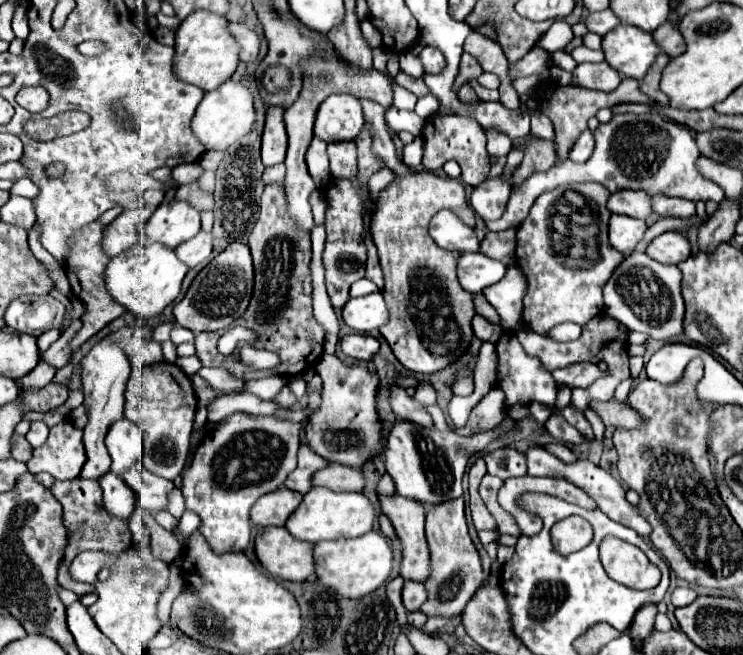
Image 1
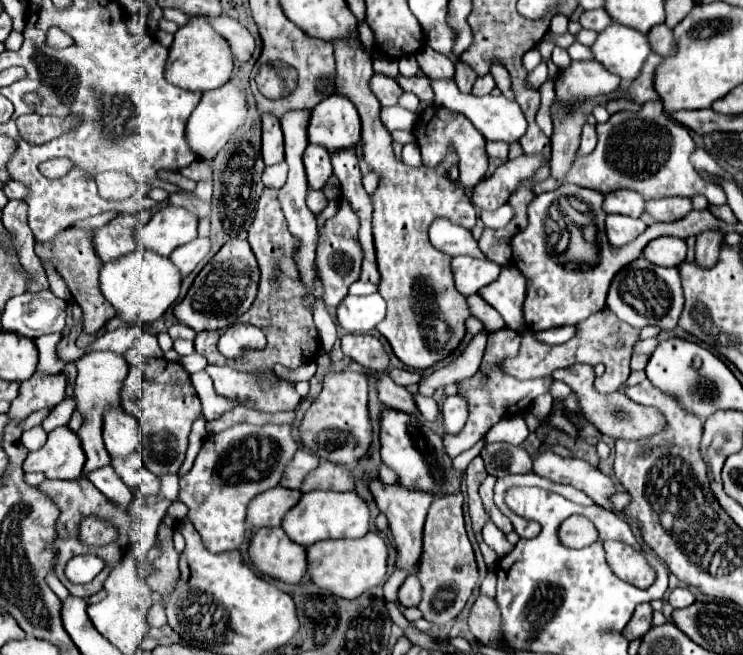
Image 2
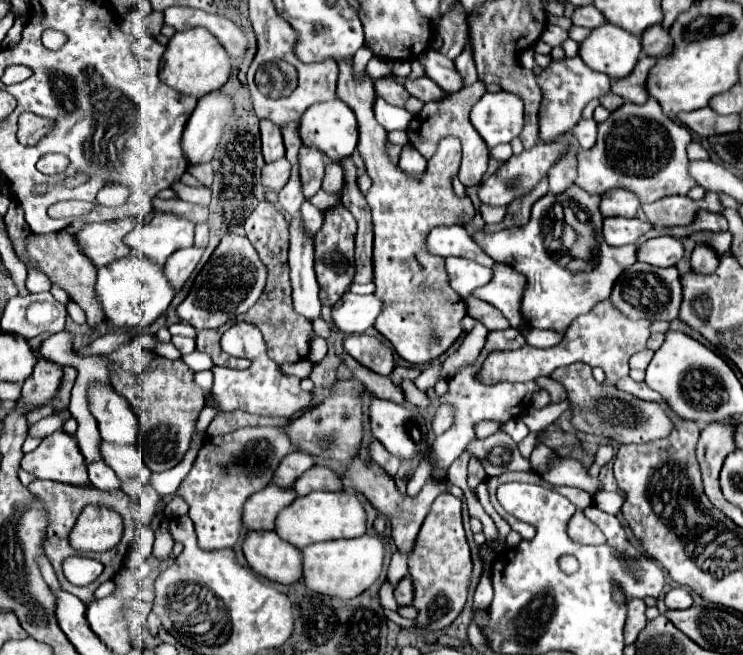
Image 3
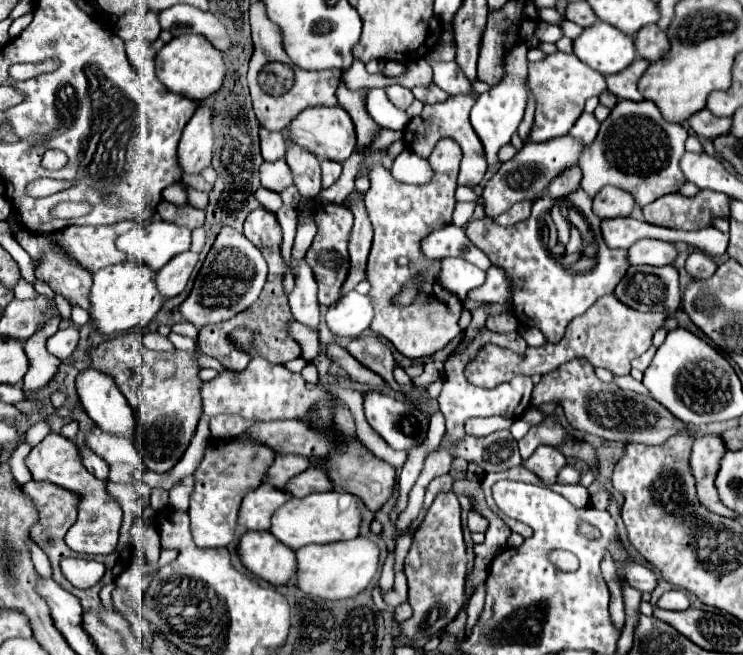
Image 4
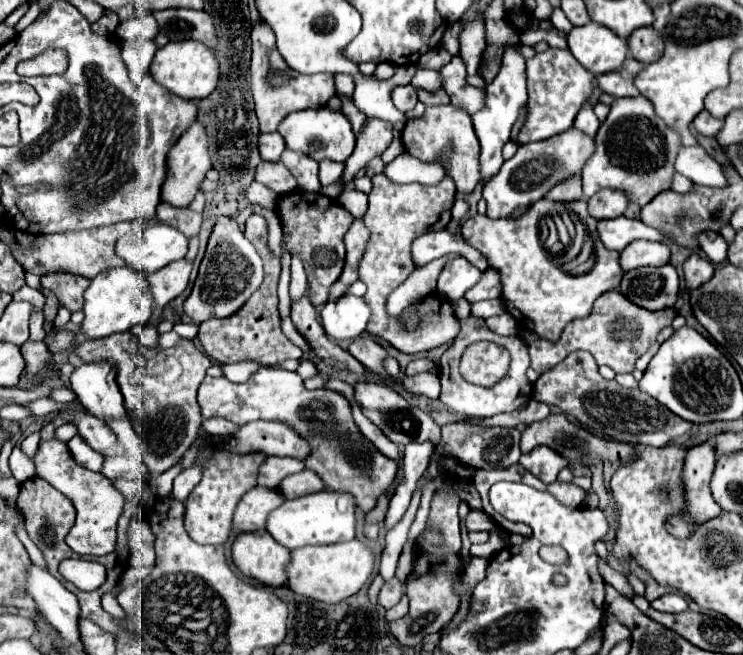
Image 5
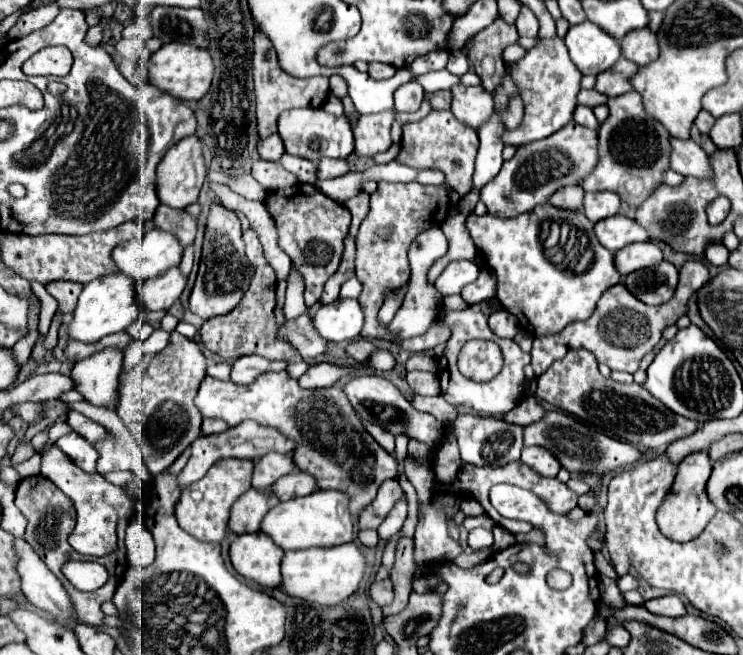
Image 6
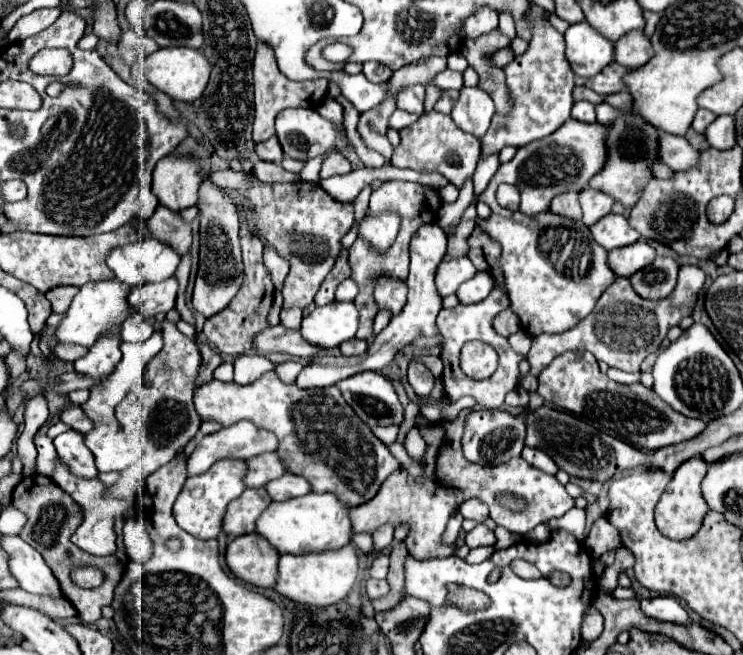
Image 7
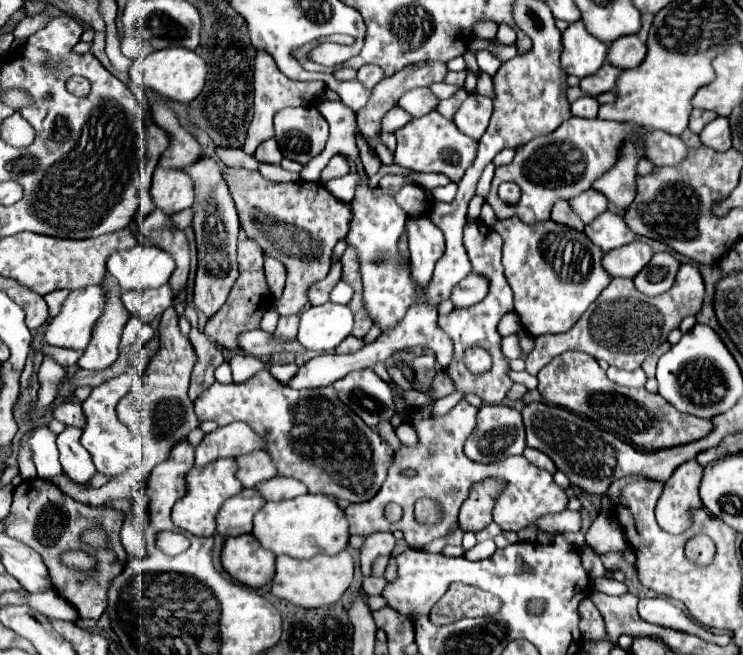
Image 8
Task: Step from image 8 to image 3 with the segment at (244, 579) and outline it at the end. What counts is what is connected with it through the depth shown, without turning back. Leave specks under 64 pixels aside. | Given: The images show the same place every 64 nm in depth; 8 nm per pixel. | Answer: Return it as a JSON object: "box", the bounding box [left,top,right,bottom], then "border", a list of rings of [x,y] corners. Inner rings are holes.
{"box":[242,530,302,584],"border":[[[274,530],[248,532],[242,544],[248,566],[280,584],[294,584],[302,578],[302,554],[292,544],[284,542]]]}

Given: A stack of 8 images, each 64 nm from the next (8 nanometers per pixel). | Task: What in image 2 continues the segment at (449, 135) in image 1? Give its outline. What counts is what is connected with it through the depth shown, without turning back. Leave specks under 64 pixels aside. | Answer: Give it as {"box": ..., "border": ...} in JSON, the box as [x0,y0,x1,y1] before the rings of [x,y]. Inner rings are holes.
{"box":[412,106,488,188],"border":[[[430,106],[426,108],[418,120],[416,120],[416,128],[412,130],[416,136],[416,144],[422,150],[422,160],[424,166],[436,166],[440,164],[440,160],[444,158],[444,152],[454,146],[458,150],[460,156],[460,184],[464,188],[474,188],[486,174],[488,170],[488,154],[486,154],[486,140],[480,132],[476,132],[474,124],[466,118],[460,116],[448,108],[440,108],[440,106]]]}

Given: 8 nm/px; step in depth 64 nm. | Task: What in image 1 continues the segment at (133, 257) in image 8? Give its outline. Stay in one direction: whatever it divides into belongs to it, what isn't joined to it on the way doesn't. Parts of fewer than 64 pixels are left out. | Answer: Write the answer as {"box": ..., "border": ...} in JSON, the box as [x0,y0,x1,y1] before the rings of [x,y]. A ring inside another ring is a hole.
{"box":[144,200,200,248],"border":[[[180,200],[162,202],[152,218],[144,224],[148,242],[160,242],[176,248],[200,232],[200,212]]]}

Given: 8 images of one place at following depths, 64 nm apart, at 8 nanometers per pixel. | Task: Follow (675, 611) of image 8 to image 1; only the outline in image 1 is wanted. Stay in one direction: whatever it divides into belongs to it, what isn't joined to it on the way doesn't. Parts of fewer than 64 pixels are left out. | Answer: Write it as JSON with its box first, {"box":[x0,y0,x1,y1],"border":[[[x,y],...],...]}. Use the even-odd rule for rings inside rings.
{"box":[672,586,696,606],"border":[[[678,586],[674,592],[672,592],[672,604],[674,606],[688,606],[696,600],[696,592],[692,588],[686,588],[686,586]]]}

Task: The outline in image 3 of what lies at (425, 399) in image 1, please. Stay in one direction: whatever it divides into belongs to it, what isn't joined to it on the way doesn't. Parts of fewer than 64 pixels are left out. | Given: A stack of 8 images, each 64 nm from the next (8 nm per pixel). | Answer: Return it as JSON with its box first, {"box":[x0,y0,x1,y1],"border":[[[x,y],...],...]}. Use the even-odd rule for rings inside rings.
{"box":[440,320,488,380],"border":[[[476,320],[474,328],[470,332],[466,332],[460,348],[446,358],[444,370],[442,370],[442,376],[440,378],[446,380],[448,376],[452,376],[456,372],[456,368],[460,368],[464,364],[470,364],[480,354],[482,346],[484,346],[484,340],[486,340],[486,334],[488,334],[486,326],[480,320]]]}

